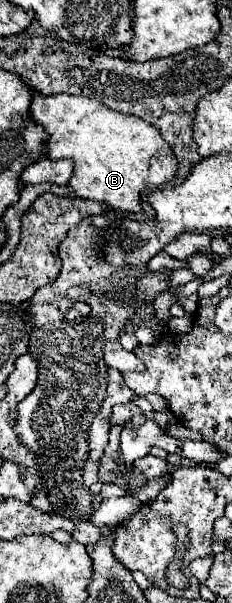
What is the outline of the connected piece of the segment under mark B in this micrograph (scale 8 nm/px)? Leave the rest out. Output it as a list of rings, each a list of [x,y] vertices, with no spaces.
[[[35,93],[33,103],[31,103],[31,115],[51,135],[45,147],[49,159],[73,159],[75,161],[75,171],[73,171],[69,185],[73,193],[81,199],[99,201],[111,209],[137,213],[141,211],[141,191],[143,189],[161,187],[177,175],[177,157],[173,155],[173,149],[161,137],[161,133],[153,125],[143,121],[141,117],[121,115],[89,97],[77,97],[77,95],[65,95],[65,93],[61,95]]]

